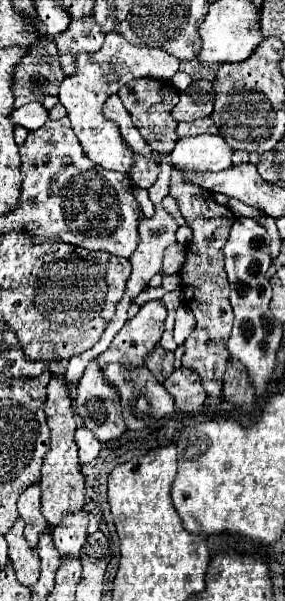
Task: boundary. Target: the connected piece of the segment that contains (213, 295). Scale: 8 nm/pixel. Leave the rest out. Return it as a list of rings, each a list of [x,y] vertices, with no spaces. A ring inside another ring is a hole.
[[[175,170],[171,176],[171,196],[179,200],[181,214],[193,232],[193,238],[185,248],[183,268],[179,272],[185,304],[191,308],[191,312],[197,318],[195,330],[185,340],[183,366],[195,370],[201,376],[203,388],[209,396],[219,396],[225,374],[225,362],[229,356],[227,340],[231,336],[231,326],[233,326],[233,310],[229,304],[229,282],[223,268],[223,246],[227,242],[227,234],[231,224],[235,222],[235,216],[227,206],[217,204],[209,192],[203,192],[199,186],[187,184],[183,176]]]

